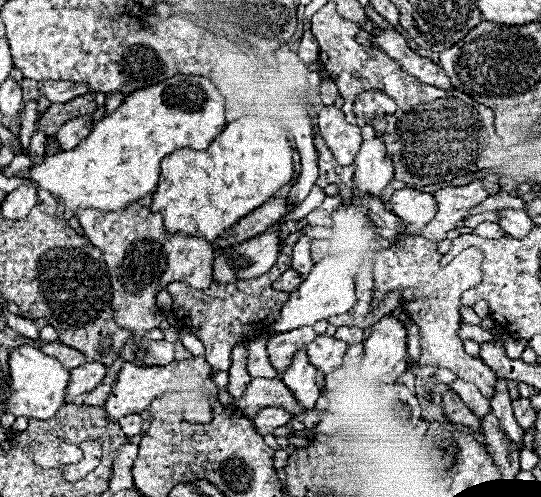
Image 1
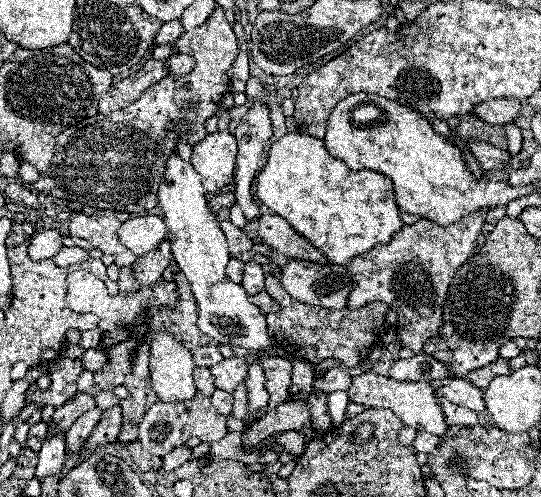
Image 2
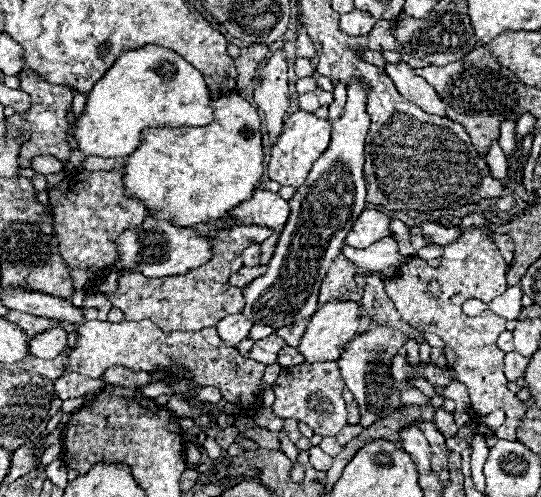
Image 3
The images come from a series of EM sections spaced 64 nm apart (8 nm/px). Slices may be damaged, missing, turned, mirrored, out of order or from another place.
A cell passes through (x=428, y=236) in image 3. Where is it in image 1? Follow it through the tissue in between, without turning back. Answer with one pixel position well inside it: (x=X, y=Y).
(x=517, y=223)

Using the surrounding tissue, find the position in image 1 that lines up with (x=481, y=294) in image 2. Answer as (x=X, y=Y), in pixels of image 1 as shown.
(x=74, y=275)

